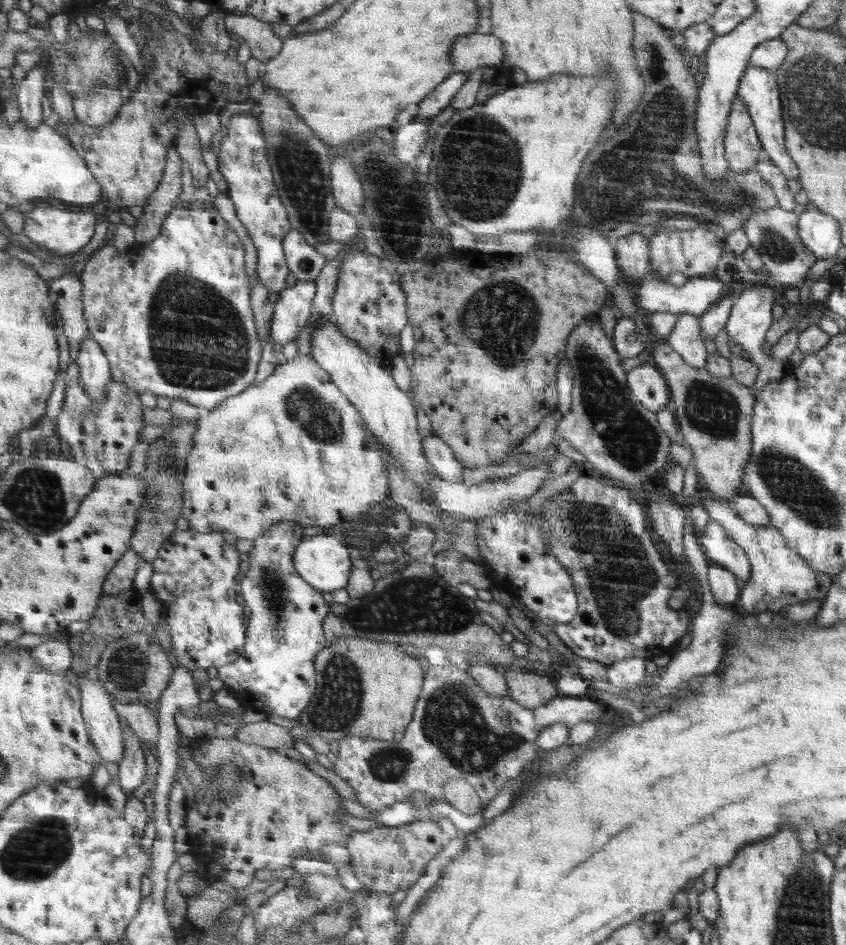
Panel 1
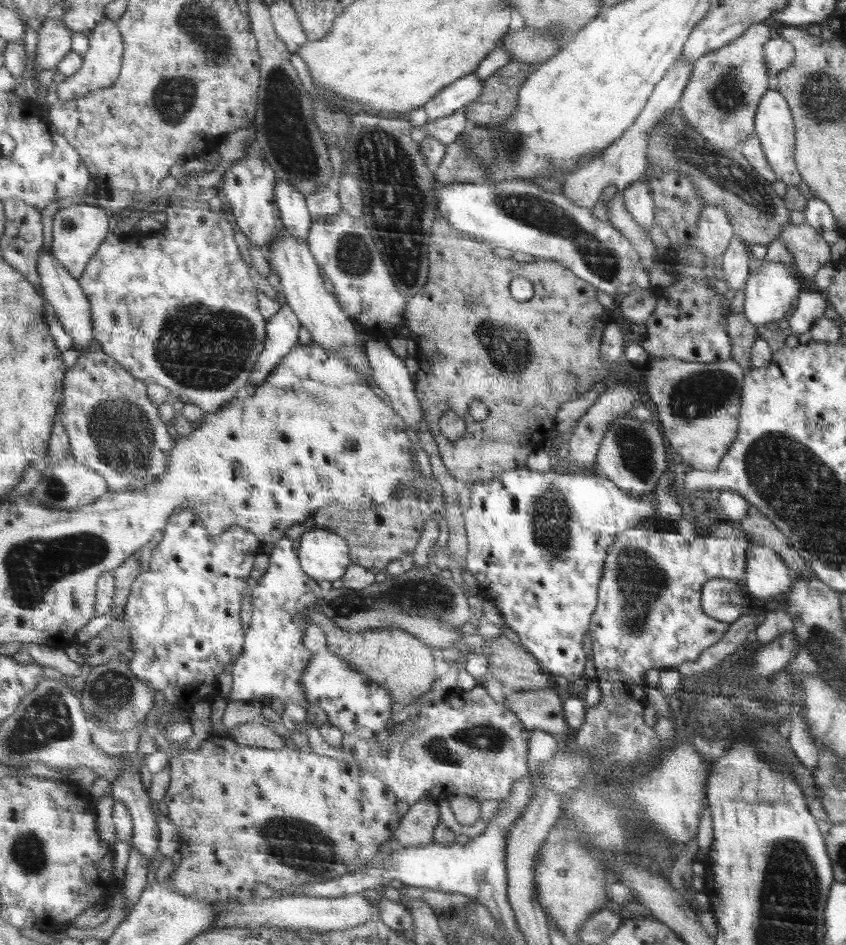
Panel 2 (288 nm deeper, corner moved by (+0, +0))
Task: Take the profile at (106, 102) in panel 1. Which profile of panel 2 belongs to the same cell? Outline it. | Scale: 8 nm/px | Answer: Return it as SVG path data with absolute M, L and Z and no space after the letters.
M103 20L99 28L93 30L91 34L91 50L85 54L85 64L83 68L71 76L65 78L61 84L57 84L57 100L79 100L89 96L91 92L99 90L109 90L119 82L121 72L123 72L123 62L125 62L125 42L123 42L123 32L119 32L117 22Z

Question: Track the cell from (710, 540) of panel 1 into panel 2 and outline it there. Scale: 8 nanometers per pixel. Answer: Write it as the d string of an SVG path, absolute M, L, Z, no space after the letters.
M749 546L745 552L745 592L759 600L775 598L787 592L791 578L789 568L781 562L779 554L765 546Z

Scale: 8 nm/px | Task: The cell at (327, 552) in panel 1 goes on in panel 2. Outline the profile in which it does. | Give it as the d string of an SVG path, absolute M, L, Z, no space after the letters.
M313 530L301 536L299 560L303 572L315 582L343 580L355 564L347 538L331 530Z

